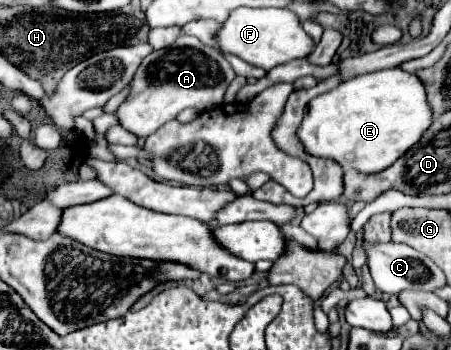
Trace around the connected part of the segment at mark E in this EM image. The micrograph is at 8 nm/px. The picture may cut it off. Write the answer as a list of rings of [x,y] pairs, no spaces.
[[[399,67],[383,69],[343,81],[335,89],[311,99],[297,139],[305,153],[333,159],[359,173],[375,173],[393,165],[431,125],[431,109],[423,83]]]

